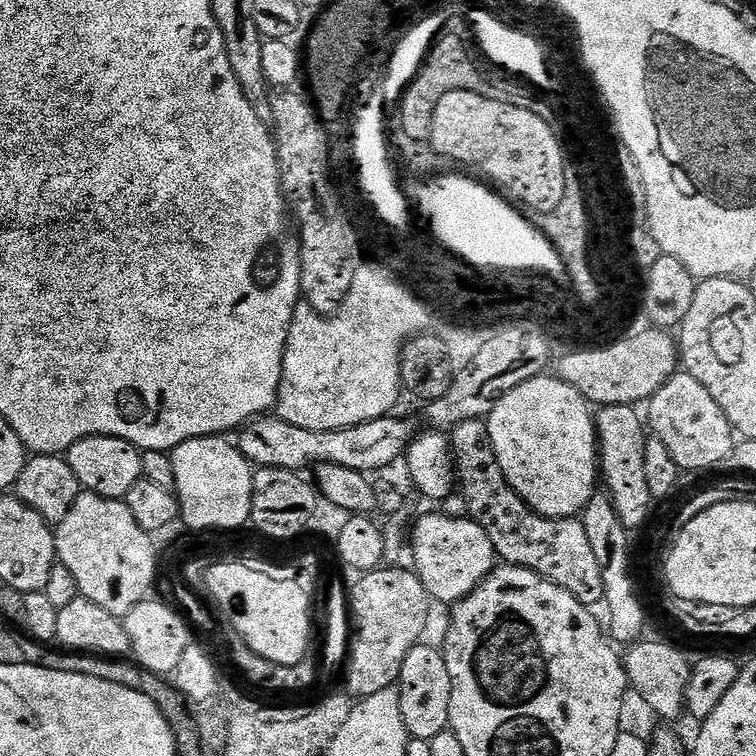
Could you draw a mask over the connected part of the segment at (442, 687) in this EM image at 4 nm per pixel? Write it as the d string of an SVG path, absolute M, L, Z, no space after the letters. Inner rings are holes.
M427 642L415 644L406 654L406 662L402 662L398 691L402 702L402 718L409 737L413 740L433 740L438 734L449 731L450 725L450 694L452 683L450 682L450 670L446 670L446 658L439 647L431 648Z

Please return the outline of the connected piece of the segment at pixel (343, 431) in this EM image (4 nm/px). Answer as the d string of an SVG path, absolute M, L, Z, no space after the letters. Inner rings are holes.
M265 414L248 421L239 429L238 447L246 459L262 468L285 468L291 472L300 472L315 469L321 463L337 464L346 466L346 470L373 474L372 472L390 467L396 459L400 460L417 435L418 428L408 420L399 420L396 414L374 418L358 426L326 430L306 430L302 426L290 426L290 422L275 414Z

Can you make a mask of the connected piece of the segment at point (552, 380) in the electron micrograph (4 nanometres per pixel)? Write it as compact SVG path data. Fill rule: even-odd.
M555 375L535 376L507 392L486 417L490 442L506 482L538 514L550 518L579 517L598 490L598 441L593 409L583 394Z

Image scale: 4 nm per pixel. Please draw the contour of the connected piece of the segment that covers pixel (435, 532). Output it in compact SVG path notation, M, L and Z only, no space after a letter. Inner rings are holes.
M433 510L410 528L414 571L437 605L451 606L465 600L497 567L498 557L486 530L473 520L450 518Z

